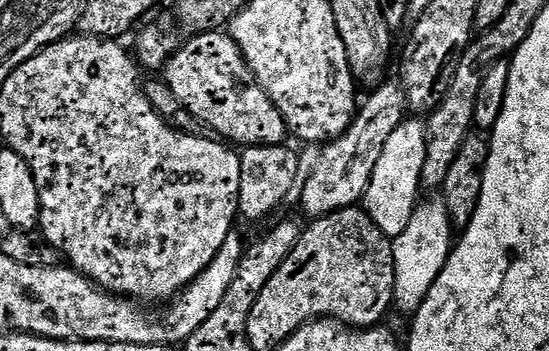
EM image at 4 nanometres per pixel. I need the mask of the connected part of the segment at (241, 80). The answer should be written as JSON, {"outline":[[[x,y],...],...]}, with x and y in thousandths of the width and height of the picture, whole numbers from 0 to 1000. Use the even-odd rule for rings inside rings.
{"outline":[[[388,85],[366,91],[342,111],[350,114],[339,117],[337,125],[333,117],[322,134],[321,151],[306,168],[295,205],[297,225],[310,245],[310,256],[317,256],[317,279],[324,279],[330,302],[346,313],[346,325],[353,325],[368,350],[384,359],[395,390],[424,413],[517,410],[523,387],[528,387],[525,350],[517,345],[514,325],[485,268],[485,256],[477,256],[477,245],[466,228],[466,214],[444,174],[444,145],[426,123],[421,100],[408,85]]]}

